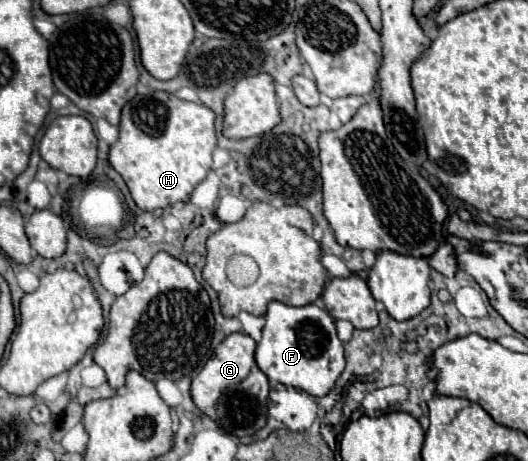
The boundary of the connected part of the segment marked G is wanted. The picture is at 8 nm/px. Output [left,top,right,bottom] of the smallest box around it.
[192,332,268,436]

